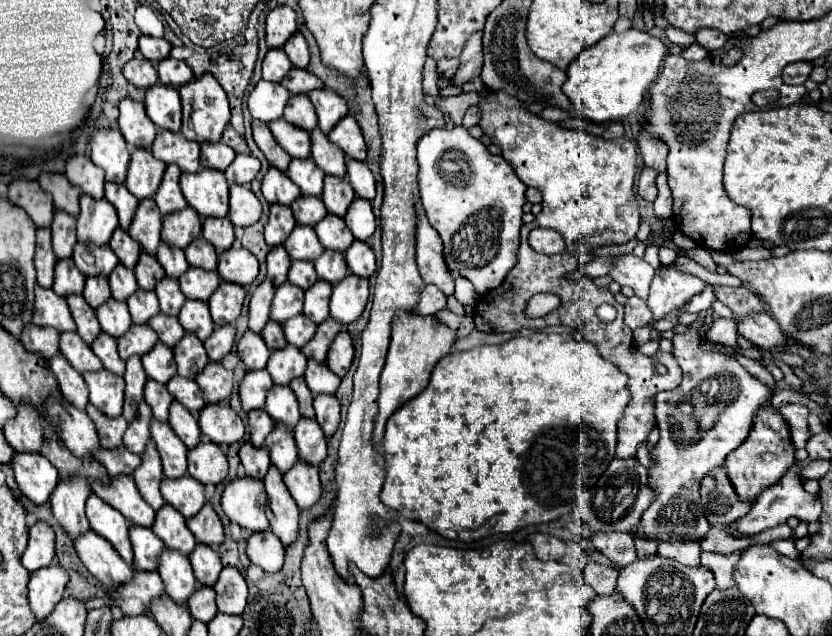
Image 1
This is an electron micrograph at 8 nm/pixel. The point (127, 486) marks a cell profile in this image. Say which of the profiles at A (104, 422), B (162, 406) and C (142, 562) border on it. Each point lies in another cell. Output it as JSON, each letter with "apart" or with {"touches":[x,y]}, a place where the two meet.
{"A":"apart","B":"apart","C":{"touches":[140,525]}}

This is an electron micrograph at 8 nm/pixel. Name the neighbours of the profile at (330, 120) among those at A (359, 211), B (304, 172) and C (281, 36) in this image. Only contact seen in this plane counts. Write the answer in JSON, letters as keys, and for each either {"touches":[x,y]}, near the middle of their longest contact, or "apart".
{"A":"apart","B":"apart","C":"apart"}

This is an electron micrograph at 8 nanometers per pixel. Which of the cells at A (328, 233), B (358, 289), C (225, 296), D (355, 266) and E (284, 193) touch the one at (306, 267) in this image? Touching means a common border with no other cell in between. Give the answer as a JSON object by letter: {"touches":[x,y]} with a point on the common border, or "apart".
{"A":"apart","B":"apart","C":"apart","D":"apart","E":"apart"}

